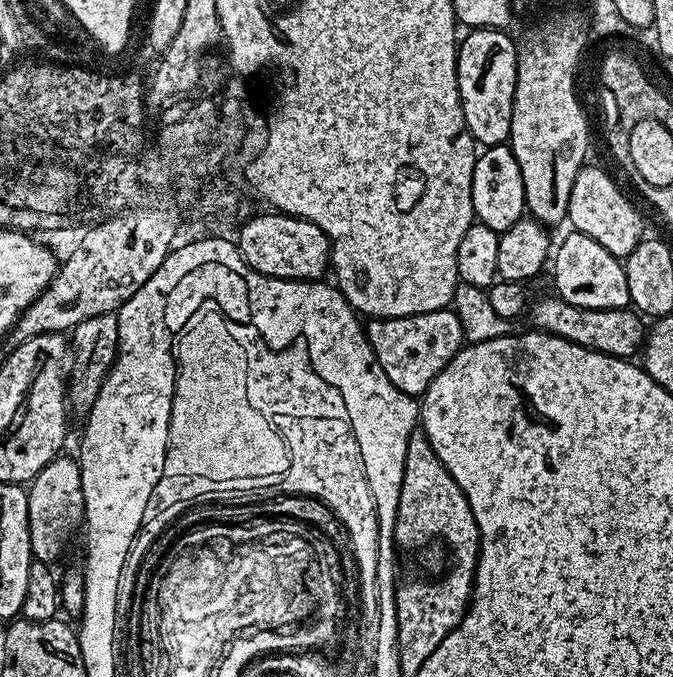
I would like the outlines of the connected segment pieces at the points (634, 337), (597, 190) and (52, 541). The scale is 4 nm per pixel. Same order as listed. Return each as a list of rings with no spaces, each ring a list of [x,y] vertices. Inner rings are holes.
[[[558,294],[551,295],[542,297],[537,304],[535,301],[527,309],[526,320],[532,323],[529,325],[535,331],[548,332],[552,336],[566,338],[571,344],[592,348],[607,356],[632,358],[635,357],[635,352],[637,355],[641,351],[646,339],[646,324],[643,324],[645,321],[631,307],[594,310],[593,308],[574,306]]]
[[[591,166],[581,168],[578,178],[574,180],[574,190],[570,192],[567,223],[572,224],[571,227],[575,231],[594,238],[598,246],[606,246],[610,254],[621,258],[627,258],[640,245],[645,235],[639,210],[624,197],[623,190],[602,169]]]
[[[59,456],[48,463],[28,488],[28,525],[33,559],[55,563],[72,534],[83,525],[85,495],[82,493],[81,470],[72,457]]]

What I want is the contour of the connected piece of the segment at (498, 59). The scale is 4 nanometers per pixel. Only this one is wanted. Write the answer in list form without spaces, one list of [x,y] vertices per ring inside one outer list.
[[[473,28],[468,37],[461,39],[456,53],[456,77],[462,101],[462,110],[468,128],[481,145],[503,144],[512,134],[512,103],[516,93],[516,53],[517,41],[508,37],[507,31],[498,28]]]

